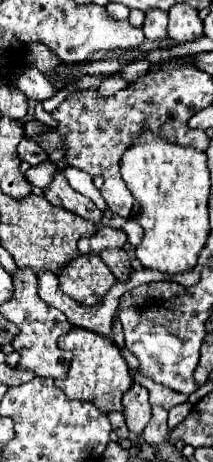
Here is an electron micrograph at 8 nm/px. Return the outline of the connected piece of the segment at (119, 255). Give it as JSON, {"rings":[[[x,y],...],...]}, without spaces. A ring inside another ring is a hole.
{"rings":[[[108,249],[108,251],[102,251],[100,253],[102,261],[110,267],[110,271],[114,273],[114,277],[122,283],[126,283],[130,279],[130,273],[132,273],[132,265],[130,265],[130,257],[124,249]]]}

